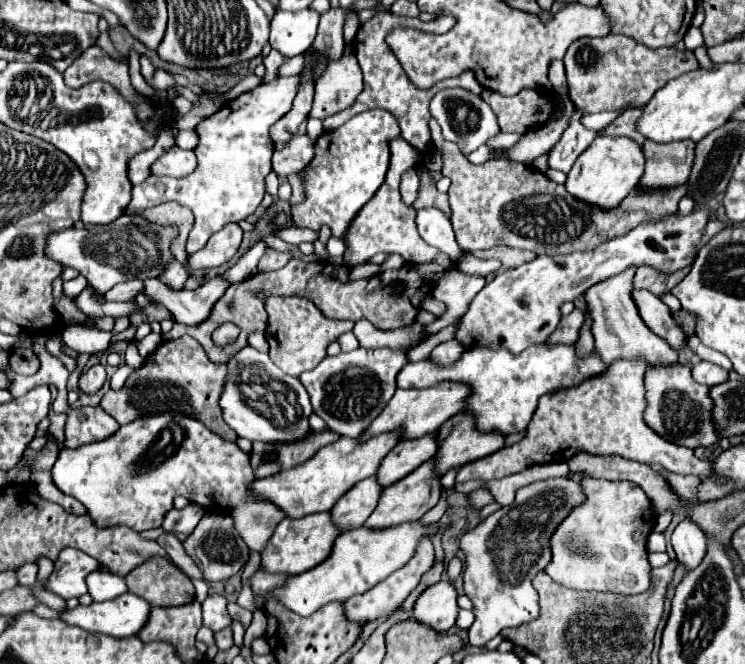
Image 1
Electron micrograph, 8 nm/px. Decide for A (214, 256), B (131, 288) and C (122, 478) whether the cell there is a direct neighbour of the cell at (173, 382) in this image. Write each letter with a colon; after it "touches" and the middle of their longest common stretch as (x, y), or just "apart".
A: apart
B: apart
C: touches (185, 414)

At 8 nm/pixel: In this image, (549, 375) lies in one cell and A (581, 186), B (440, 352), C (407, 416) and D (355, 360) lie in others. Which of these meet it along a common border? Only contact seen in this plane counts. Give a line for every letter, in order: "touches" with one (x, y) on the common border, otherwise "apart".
A: apart
B: touches (451, 364)
C: touches (438, 383)
D: touches (397, 375)

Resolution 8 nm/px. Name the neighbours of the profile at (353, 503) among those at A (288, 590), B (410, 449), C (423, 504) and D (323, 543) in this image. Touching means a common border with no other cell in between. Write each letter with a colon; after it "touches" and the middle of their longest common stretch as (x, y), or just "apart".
A: touches (352, 528)
B: touches (379, 482)
C: touches (374, 506)
D: touches (334, 522)

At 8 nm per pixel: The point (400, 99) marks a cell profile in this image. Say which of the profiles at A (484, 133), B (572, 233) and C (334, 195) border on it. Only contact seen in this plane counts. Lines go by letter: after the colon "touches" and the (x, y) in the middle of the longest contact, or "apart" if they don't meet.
A: touches (450, 87)
B: touches (430, 132)
C: touches (368, 110)

